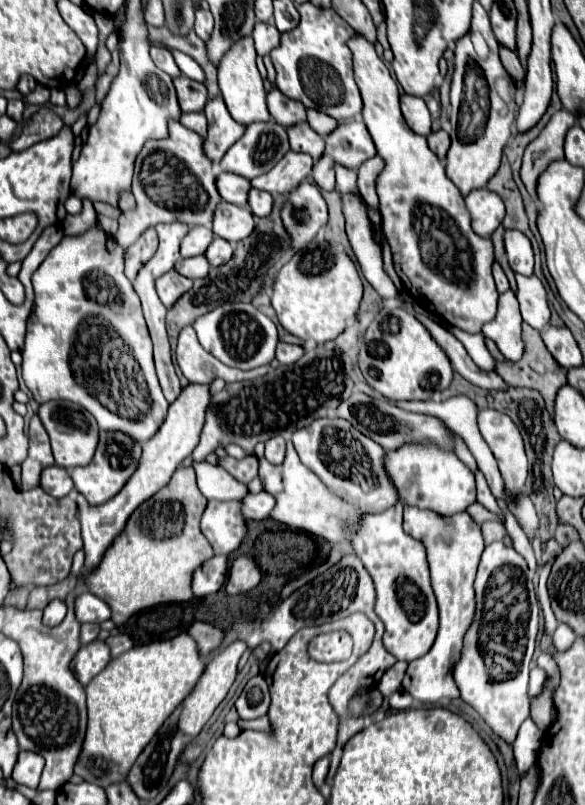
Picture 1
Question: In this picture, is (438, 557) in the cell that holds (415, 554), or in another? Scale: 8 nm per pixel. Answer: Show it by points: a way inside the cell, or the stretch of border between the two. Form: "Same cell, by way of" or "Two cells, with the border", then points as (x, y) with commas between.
Two cells, with the border (404, 507), (403, 530), (409, 536), (421, 541), (426, 548), (426, 557), (430, 568), (430, 581), (439, 609), (439, 629), (436, 637)

